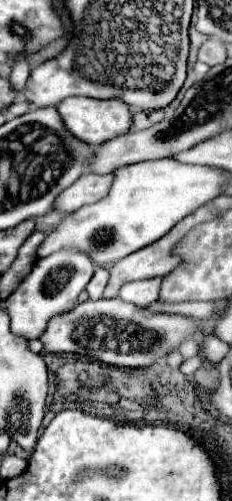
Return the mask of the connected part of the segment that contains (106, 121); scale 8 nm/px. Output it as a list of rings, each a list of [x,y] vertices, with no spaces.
[[[65,98],[57,110],[63,116],[63,122],[67,130],[77,136],[79,140],[87,144],[103,144],[105,140],[111,140],[113,136],[121,136],[131,130],[133,124],[133,112],[131,108],[121,100],[95,100],[95,98]]]

